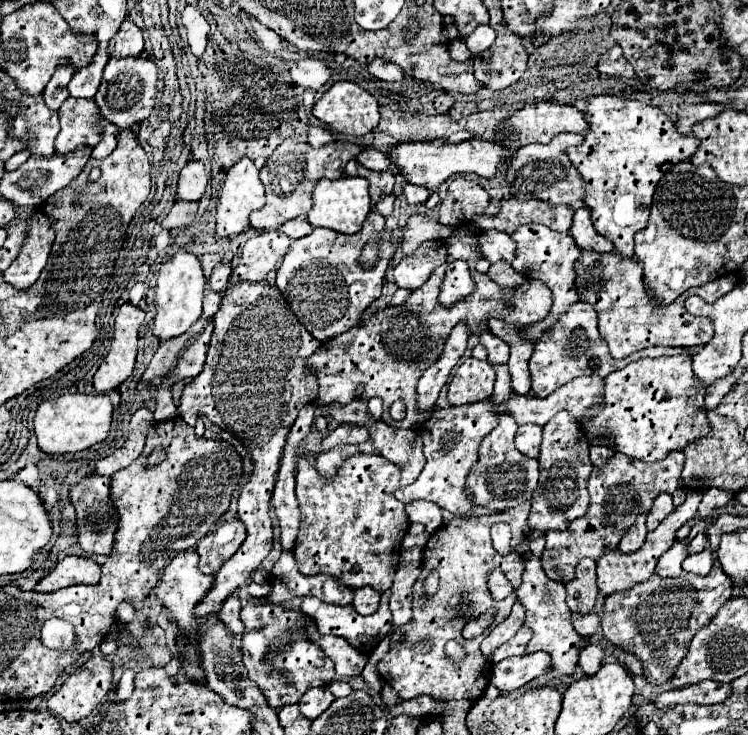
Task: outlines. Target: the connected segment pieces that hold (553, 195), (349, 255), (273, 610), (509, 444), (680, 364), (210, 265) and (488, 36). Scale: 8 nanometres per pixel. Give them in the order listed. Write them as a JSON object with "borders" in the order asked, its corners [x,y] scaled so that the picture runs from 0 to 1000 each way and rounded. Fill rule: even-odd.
{"borders":[[[[745,182],[734,196],[707,196],[694,201],[678,229],[675,250],[683,259],[683,267],[691,272],[729,272],[739,278],[758,278],[769,286],[779,280],[779,248],[766,223],[761,220],[755,204],[779,193],[777,182]]],[[[496,288],[485,302],[485,310],[472,321],[421,310],[413,321],[389,329],[378,359],[370,367],[370,392],[410,452],[426,465],[434,465],[483,441],[488,419],[509,403],[515,367],[520,365],[525,346],[523,316],[515,313],[515,297],[507,288]],[[501,318],[512,324],[509,354],[499,367],[485,367],[480,362],[480,348],[488,329]]],[[[341,816],[344,822],[330,822],[322,830],[322,846],[328,849],[328,860],[336,857],[352,857],[360,852],[360,857],[368,868],[365,884],[352,884],[346,871],[338,871],[338,884],[322,884],[325,903],[333,914],[333,922],[344,928],[349,941],[354,944],[354,952],[362,963],[378,963],[384,958],[394,958],[402,952],[402,947],[421,933],[437,933],[448,922],[448,906],[445,901],[432,890],[429,879],[416,873],[416,868],[408,860],[410,838],[402,830],[378,827],[368,822],[354,822],[349,816]]],[[[678,563],[667,569],[667,580],[643,601],[640,626],[627,642],[627,650],[622,659],[622,669],[627,672],[635,688],[646,688],[659,697],[667,697],[667,694],[686,691],[686,688],[694,688],[697,683],[710,680],[713,667],[718,664],[721,631],[718,626],[697,618],[689,610],[689,601],[686,601],[689,588],[691,588],[691,577]]],[[[913,482],[913,484],[857,487],[809,514],[809,536],[806,536],[809,552],[803,552],[803,563],[798,569],[782,571],[779,590],[785,593],[787,604],[814,607],[822,615],[841,618],[865,631],[878,629],[878,626],[886,626],[894,615],[902,615],[902,612],[910,615],[921,601],[929,601],[948,590],[951,577],[945,571],[941,540],[943,522],[929,514],[924,484]]],[[[274,346],[274,348],[269,348],[266,351],[269,354],[269,365],[271,365],[271,373],[274,373],[274,378],[279,378],[279,373],[282,373],[282,367],[295,356],[295,351],[290,348],[290,346]]],[[[652,33],[639,35],[624,54],[624,65],[630,68],[630,73],[640,73],[646,68],[651,68],[656,60],[662,57],[662,46]]]]}

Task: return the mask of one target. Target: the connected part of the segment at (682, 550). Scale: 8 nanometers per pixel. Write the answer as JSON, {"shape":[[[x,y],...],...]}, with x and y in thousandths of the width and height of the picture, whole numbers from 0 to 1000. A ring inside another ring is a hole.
{"shape":[[[902,737],[878,767],[878,781],[884,786],[905,786],[910,781],[910,767],[918,759],[918,737]]]}

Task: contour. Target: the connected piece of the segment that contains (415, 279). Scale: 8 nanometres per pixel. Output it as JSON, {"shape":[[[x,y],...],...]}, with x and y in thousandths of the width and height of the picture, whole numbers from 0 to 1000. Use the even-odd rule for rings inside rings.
{"shape":[[[590,327],[566,329],[549,348],[541,348],[528,362],[528,386],[533,392],[555,397],[571,384],[571,378],[584,362],[595,359],[595,354],[598,354],[598,337]]]}

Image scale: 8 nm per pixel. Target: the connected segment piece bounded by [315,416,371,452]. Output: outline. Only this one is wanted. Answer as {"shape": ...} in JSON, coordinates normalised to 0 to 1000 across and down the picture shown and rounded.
{"shape":[[[429,566],[421,577],[426,582],[426,588],[432,590],[432,615],[443,612],[451,604],[485,604],[493,596],[493,585],[488,585],[488,580],[475,580],[475,577],[456,577],[451,585],[440,588],[434,582],[434,569]]]}

